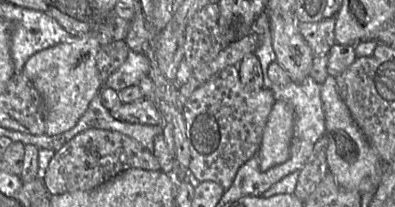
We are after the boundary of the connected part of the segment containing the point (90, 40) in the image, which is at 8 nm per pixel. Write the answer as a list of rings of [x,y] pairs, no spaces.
[[[84,35],[42,50],[26,61],[23,73],[38,90],[45,106],[44,134],[55,136],[72,129],[102,88],[96,61],[101,47],[95,35]]]

